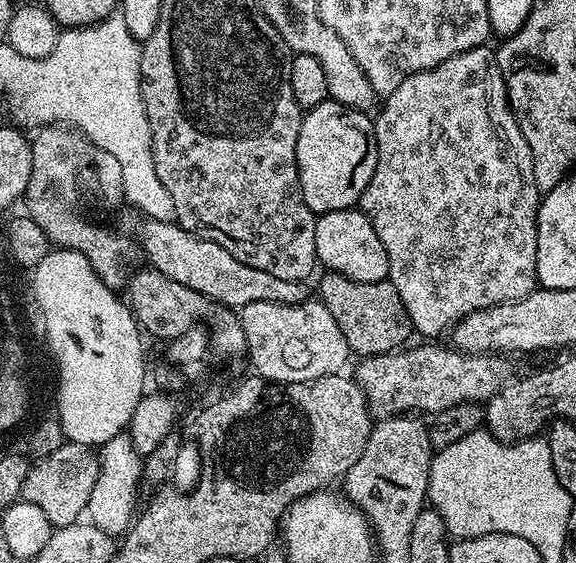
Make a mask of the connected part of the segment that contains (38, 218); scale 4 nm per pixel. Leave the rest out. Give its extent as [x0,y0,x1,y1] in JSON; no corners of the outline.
[25,123,129,290]

